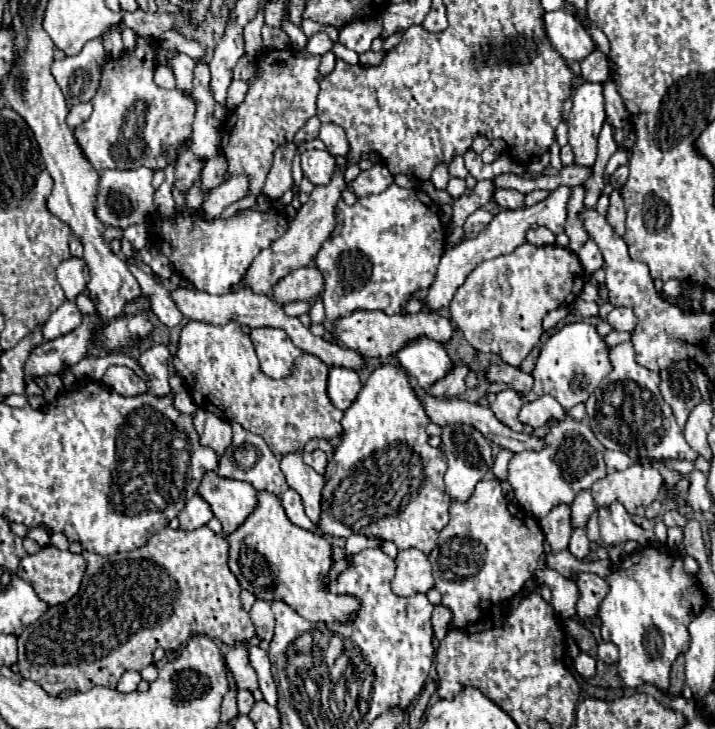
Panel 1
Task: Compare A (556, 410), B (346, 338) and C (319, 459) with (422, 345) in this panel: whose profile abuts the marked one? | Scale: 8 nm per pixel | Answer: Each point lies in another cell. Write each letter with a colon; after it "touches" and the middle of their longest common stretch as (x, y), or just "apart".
A: apart
B: touches (417, 337)
C: apart

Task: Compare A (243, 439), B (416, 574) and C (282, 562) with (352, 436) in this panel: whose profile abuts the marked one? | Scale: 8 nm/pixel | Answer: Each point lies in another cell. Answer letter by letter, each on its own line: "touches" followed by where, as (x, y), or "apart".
A: apart
B: touches (417, 549)
C: touches (321, 535)

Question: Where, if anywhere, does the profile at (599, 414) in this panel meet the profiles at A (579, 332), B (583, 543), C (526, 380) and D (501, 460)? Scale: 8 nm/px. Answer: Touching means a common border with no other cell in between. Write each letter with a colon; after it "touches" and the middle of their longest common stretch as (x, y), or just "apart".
A: touches (603, 378)
B: apart
C: apart
D: apart

